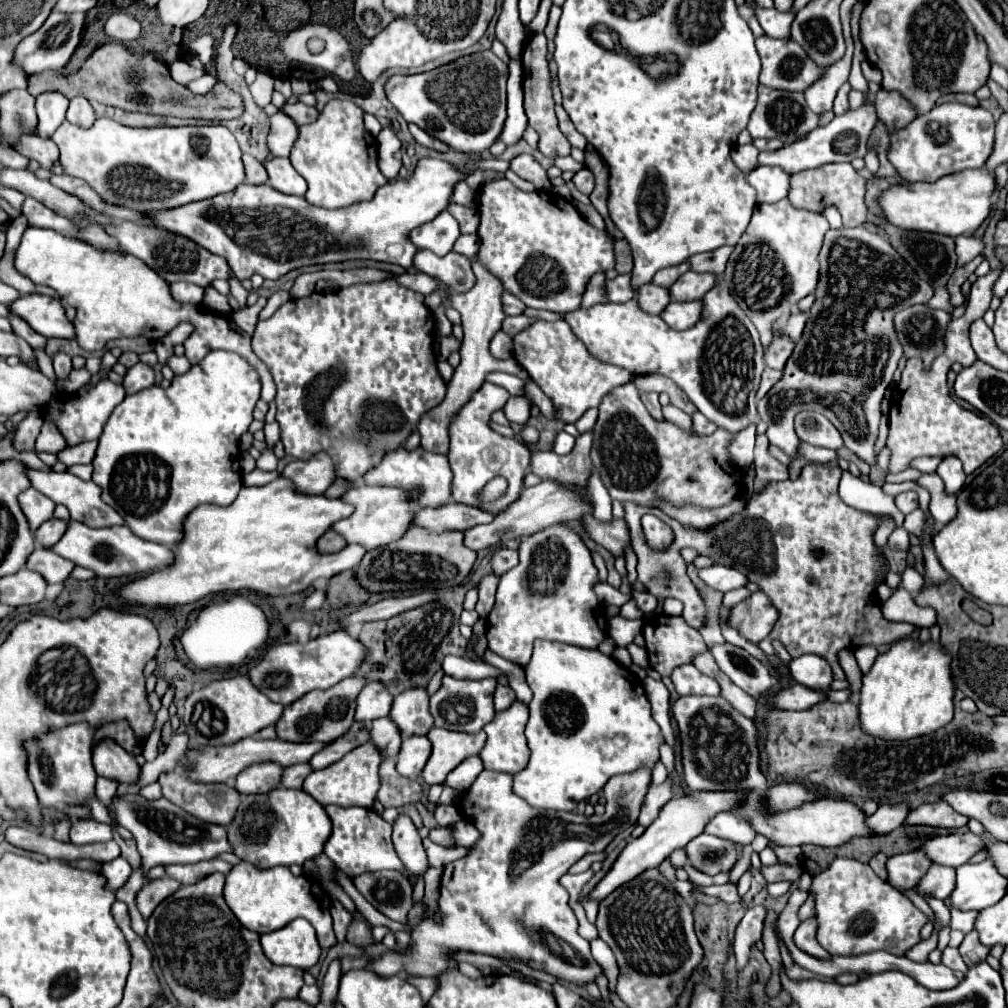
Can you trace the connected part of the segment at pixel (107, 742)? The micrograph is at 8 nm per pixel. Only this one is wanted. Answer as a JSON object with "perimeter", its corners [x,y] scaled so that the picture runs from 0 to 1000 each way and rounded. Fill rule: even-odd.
{"perimeter":[[[103,732],[93,740],[91,756],[97,770],[115,772],[117,776],[133,776],[139,766],[133,750],[129,750],[111,732]]]}

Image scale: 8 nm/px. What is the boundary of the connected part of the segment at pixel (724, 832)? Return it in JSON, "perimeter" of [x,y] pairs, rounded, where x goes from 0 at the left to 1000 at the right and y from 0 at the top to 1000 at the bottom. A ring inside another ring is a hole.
{"perimeter":[[[714,806],[712,810],[704,812],[698,825],[704,825],[712,831],[732,835],[732,837],[744,837],[750,829],[750,825],[742,817],[738,817],[736,812],[732,812],[726,806]]]}

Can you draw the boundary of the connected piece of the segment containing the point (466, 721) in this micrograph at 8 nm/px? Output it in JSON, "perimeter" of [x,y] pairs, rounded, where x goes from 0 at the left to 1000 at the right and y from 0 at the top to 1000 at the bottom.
{"perimeter":[[[440,671],[437,685],[427,692],[427,706],[431,710],[431,718],[435,722],[442,724],[454,724],[454,726],[476,726],[480,718],[484,718],[490,710],[490,698],[488,688],[492,683],[490,673],[480,675],[450,675],[446,671]]]}

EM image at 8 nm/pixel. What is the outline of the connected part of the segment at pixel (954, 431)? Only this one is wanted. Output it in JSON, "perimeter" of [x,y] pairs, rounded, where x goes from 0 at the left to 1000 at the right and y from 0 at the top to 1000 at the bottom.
{"perimeter":[[[994,264],[986,270],[980,270],[978,274],[970,276],[962,287],[958,312],[944,317],[938,327],[938,347],[935,353],[931,353],[921,367],[917,367],[917,361],[913,355],[903,355],[899,359],[899,365],[895,369],[895,377],[891,379],[891,385],[887,385],[885,391],[885,403],[883,403],[883,429],[879,444],[883,446],[883,470],[891,470],[899,464],[903,464],[903,456],[909,456],[913,452],[950,452],[956,460],[956,468],[962,470],[970,462],[974,462],[980,454],[994,448],[994,435],[990,425],[976,417],[974,413],[956,407],[950,403],[940,385],[940,369],[946,359],[952,359],[954,363],[966,361],[968,349],[962,343],[960,335],[960,323],[976,313],[982,305],[985,296],[984,282],[988,280]]]}

